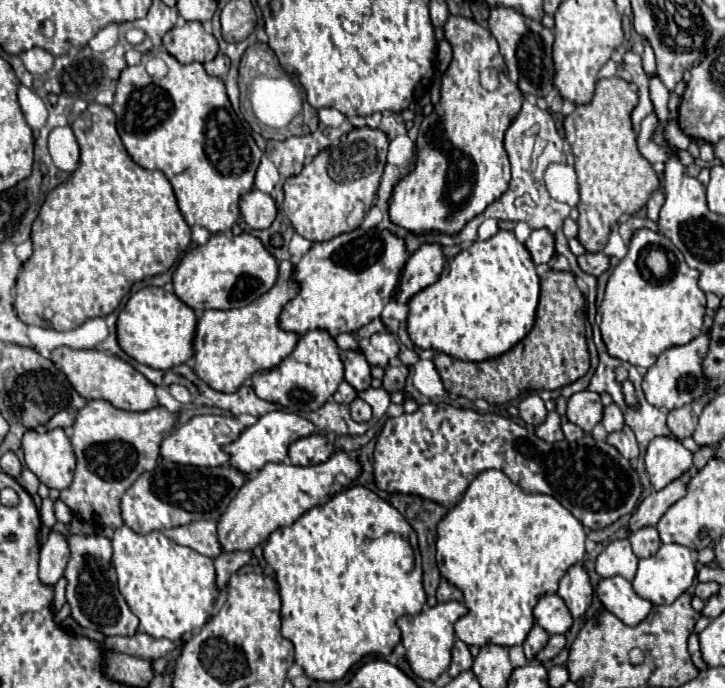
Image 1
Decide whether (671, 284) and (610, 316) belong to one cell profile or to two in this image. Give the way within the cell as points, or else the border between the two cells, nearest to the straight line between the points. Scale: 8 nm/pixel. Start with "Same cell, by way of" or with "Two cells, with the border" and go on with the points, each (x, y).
Same cell, by way of (626, 299), (607, 313)

